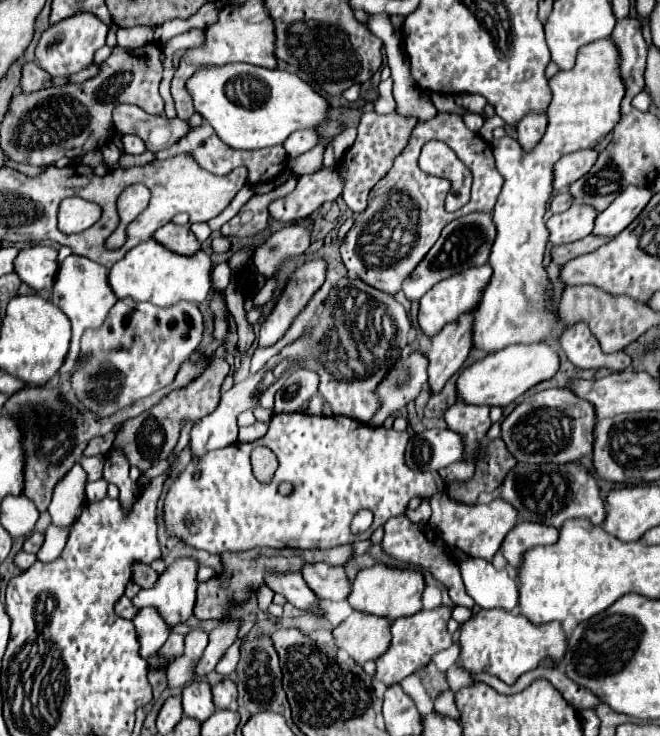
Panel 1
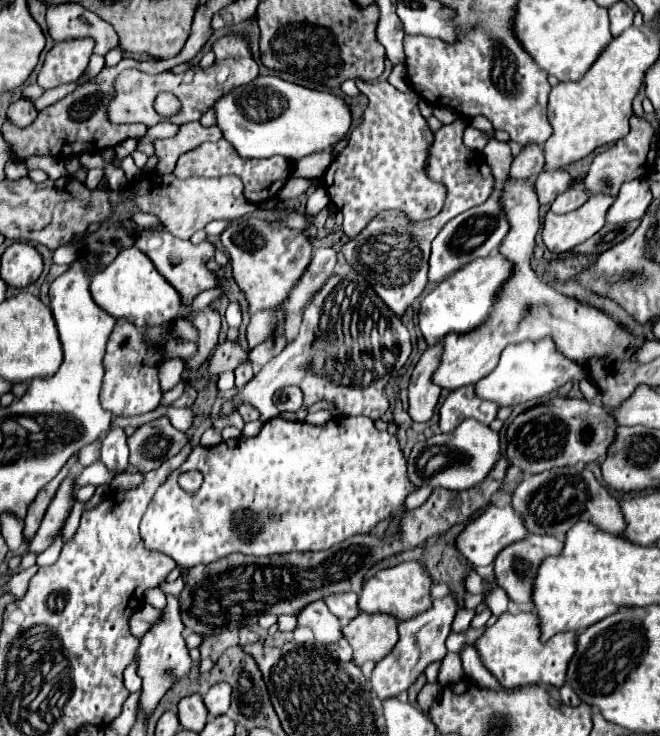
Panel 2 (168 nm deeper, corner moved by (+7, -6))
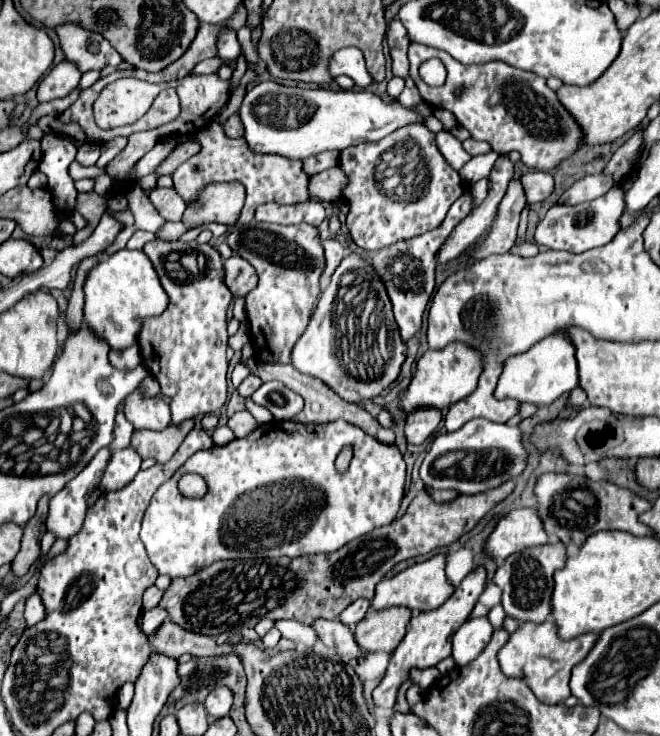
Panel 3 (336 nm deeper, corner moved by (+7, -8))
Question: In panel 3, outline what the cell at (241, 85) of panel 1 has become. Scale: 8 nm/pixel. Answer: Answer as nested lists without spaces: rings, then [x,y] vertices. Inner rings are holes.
[[[260,82],[252,90],[246,92],[242,106],[238,110],[240,122],[244,126],[244,140],[252,152],[258,154],[280,154],[292,160],[304,160],[308,156],[322,154],[326,150],[344,150],[354,144],[372,142],[388,136],[388,132],[394,132],[396,128],[402,128],[408,122],[422,122],[426,114],[432,114],[432,106],[422,102],[414,112],[400,106],[400,104],[386,104],[380,100],[380,96],[372,92],[362,90],[300,90],[300,88],[288,88],[276,82]]]

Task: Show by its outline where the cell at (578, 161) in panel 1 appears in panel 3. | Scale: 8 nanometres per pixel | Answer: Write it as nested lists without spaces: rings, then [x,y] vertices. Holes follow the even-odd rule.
[[[528,172],[522,178],[524,192],[528,198],[528,204],[538,204],[544,202],[552,192],[554,192],[554,178],[550,172]]]

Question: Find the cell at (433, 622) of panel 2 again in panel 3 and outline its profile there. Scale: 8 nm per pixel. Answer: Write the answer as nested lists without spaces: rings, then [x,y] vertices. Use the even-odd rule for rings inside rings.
[[[478,568],[474,572],[470,572],[460,586],[454,590],[454,594],[436,610],[428,610],[428,612],[416,612],[410,618],[408,624],[408,632],[404,636],[404,640],[398,644],[398,648],[392,652],[390,664],[386,668],[386,674],[382,678],[382,682],[374,688],[372,696],[376,700],[376,704],[384,706],[384,708],[394,708],[396,698],[398,698],[398,690],[400,686],[410,680],[410,672],[416,670],[424,670],[430,666],[436,666],[440,660],[448,658],[452,652],[452,636],[454,632],[468,620],[468,614],[472,612],[474,604],[478,602],[478,596],[484,590],[484,580],[486,580],[486,572],[484,568]]]

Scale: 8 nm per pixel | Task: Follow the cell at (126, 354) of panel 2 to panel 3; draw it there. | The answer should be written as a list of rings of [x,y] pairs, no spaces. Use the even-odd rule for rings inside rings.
[[[136,388],[128,398],[122,402],[122,412],[134,428],[150,428],[162,430],[170,424],[170,408],[162,398],[144,396],[140,388]]]

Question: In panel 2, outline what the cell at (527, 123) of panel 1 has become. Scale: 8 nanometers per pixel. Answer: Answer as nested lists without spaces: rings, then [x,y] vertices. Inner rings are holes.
[[[528,144],[524,150],[514,158],[510,168],[512,180],[532,180],[544,170],[544,152],[538,144]]]

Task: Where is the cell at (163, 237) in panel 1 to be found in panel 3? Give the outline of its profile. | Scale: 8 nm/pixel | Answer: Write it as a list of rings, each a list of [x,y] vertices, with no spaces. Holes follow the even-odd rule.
[[[152,240],[142,250],[154,264],[170,304],[160,316],[144,320],[138,344],[146,368],[160,382],[160,392],[172,398],[172,424],[180,424],[186,418],[216,412],[226,402],[226,310],[232,292],[224,284],[224,260],[210,244]],[[198,256],[204,256],[202,264],[196,262]]]

